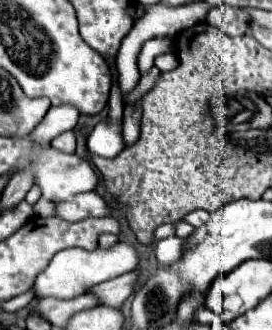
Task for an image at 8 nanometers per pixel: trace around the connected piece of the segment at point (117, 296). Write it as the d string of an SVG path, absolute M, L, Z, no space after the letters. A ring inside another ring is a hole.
M127 272L119 278L113 278L109 282L103 282L103 284L89 288L89 294L95 294L95 298L99 300L99 306L119 308L127 300L127 296L133 292L135 282L137 282L137 274Z

